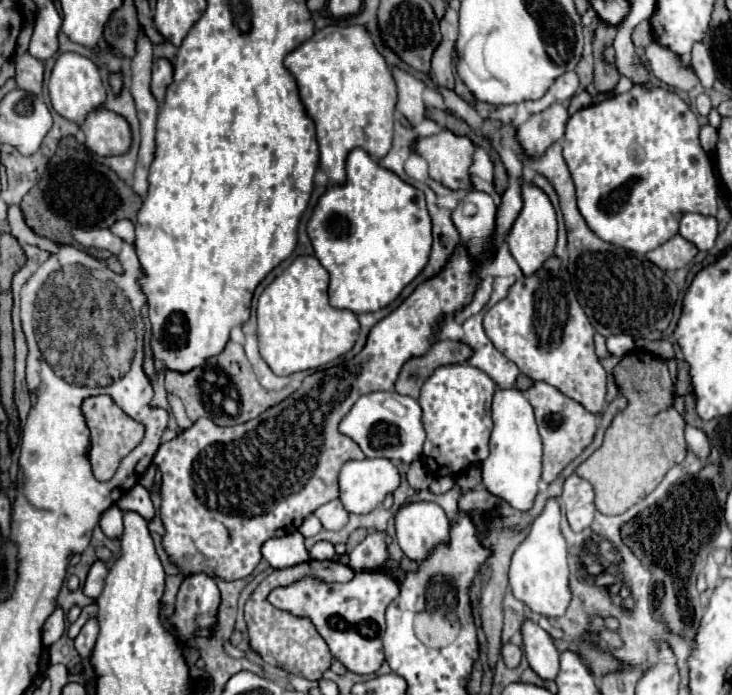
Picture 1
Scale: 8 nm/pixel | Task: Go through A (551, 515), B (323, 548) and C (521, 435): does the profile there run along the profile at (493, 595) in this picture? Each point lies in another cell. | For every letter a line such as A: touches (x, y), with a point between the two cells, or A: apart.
A: touches (516, 550)
B: apart
C: touches (505, 501)

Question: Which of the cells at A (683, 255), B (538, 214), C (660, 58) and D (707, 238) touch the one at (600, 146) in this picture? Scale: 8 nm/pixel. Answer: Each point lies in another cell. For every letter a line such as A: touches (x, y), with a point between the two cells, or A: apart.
A: touches (663, 243)
B: apart
C: touches (669, 88)
D: touches (692, 212)

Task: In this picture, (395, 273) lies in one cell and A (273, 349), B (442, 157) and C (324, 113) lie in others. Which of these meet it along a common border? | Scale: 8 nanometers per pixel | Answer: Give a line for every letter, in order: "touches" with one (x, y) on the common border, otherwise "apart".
A: touches (328, 286)
B: apart
C: touches (345, 161)

